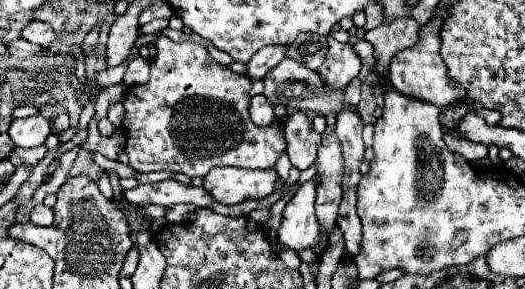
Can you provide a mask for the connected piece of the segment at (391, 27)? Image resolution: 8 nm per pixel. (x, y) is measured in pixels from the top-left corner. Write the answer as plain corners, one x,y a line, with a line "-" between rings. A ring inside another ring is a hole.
398,17
390,23
382,23
376,29
366,31
364,39
374,45
374,57
376,57
376,71
388,73
390,59
406,49
412,47
418,39
418,23
414,17

